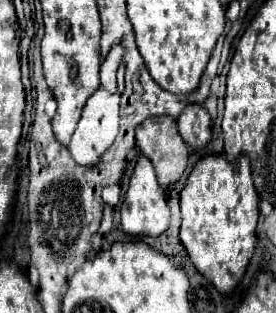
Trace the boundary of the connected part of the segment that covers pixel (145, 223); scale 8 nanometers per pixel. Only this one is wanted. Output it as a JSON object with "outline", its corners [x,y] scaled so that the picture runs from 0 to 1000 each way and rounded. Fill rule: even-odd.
{"outline":[[[511,498],[489,524],[467,607],[438,652],[438,728],[467,754],[576,754],[612,728],[612,665],[591,594],[562,569],[562,543],[540,505]]]}

